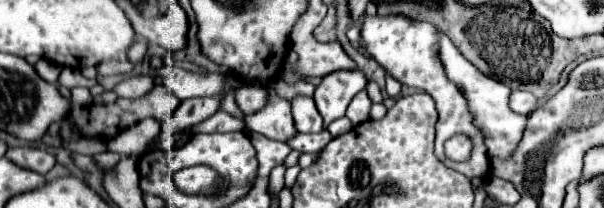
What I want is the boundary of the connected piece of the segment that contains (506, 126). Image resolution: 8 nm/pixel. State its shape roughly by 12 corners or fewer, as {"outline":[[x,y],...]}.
{"outline":[[448,36],[446,76],[460,86],[488,154],[508,160],[528,116],[510,112],[510,88],[482,76]]}

